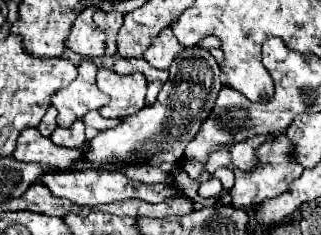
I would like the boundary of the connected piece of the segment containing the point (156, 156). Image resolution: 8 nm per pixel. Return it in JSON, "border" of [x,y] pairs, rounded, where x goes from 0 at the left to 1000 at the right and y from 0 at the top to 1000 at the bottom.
{"border":[[[626,196],[570,204],[526,281],[526,340],[508,357],[489,434],[383,502],[371,536],[283,587],[259,647],[259,681],[296,698],[296,723],[333,723],[327,706],[352,698],[377,732],[389,706],[427,698],[551,698],[570,672],[576,621],[607,587],[632,511],[645,511],[670,460],[688,374],[688,298],[670,247]]]}

